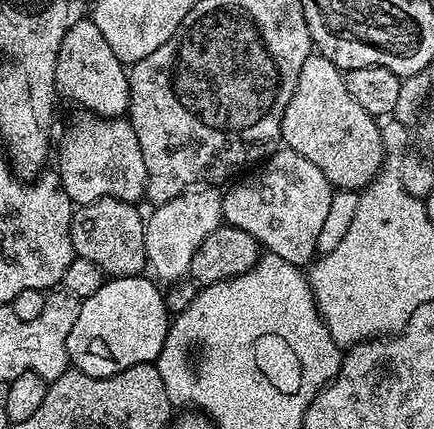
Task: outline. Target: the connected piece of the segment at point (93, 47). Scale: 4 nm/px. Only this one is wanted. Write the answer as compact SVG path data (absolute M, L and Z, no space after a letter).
M88 17L70 21L67 32L63 36L63 44L59 44L59 52L55 60L55 90L58 95L70 98L82 111L95 114L103 118L120 118L129 109L129 76L126 63L111 52L111 44L103 37L103 32L95 28L95 24Z

